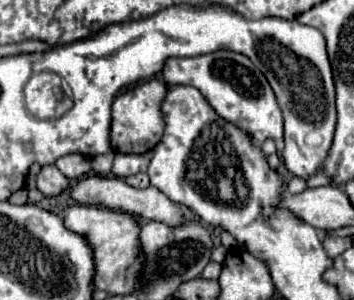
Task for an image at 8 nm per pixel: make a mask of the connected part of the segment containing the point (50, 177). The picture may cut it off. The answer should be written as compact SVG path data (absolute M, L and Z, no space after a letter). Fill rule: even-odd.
M46 166L46 168L42 168L40 174L38 174L36 184L38 184L38 190L40 190L44 196L48 196L48 198L60 196L64 190L70 188L70 180L68 180L56 166Z

